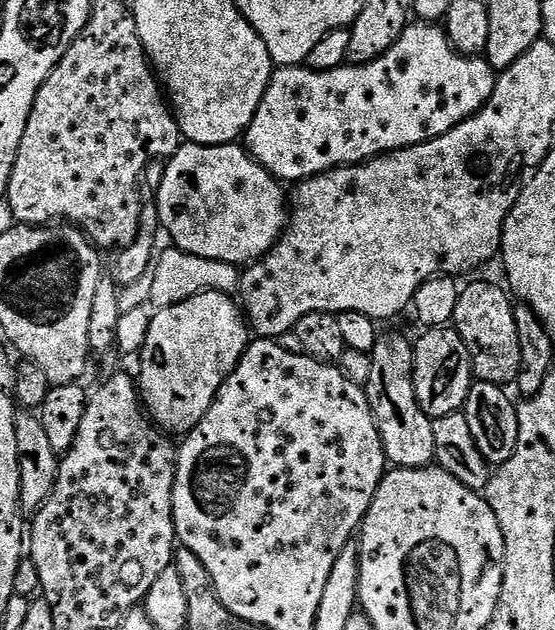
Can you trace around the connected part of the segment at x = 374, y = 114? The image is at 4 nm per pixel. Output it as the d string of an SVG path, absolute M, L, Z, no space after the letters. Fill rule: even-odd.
M413 22L403 30L399 42L395 42L395 46L391 46L391 50L387 50L387 54L375 58L370 64L346 63L342 67L326 72L316 72L315 69L308 66L278 67L269 80L267 90L259 102L259 110L255 110L255 118L251 118L251 126L245 132L243 140L247 145L249 155L255 157L278 181L300 182L309 180L312 176L329 172L333 168L341 168L344 164L361 164L364 160L373 160L376 156L385 156L388 152L394 152L400 148L410 148L416 144L439 138L443 134L447 134L455 124L460 124L463 118L475 115L489 101L496 85L497 76L488 60L476 56L465 56L464 53L457 51L440 23Z

